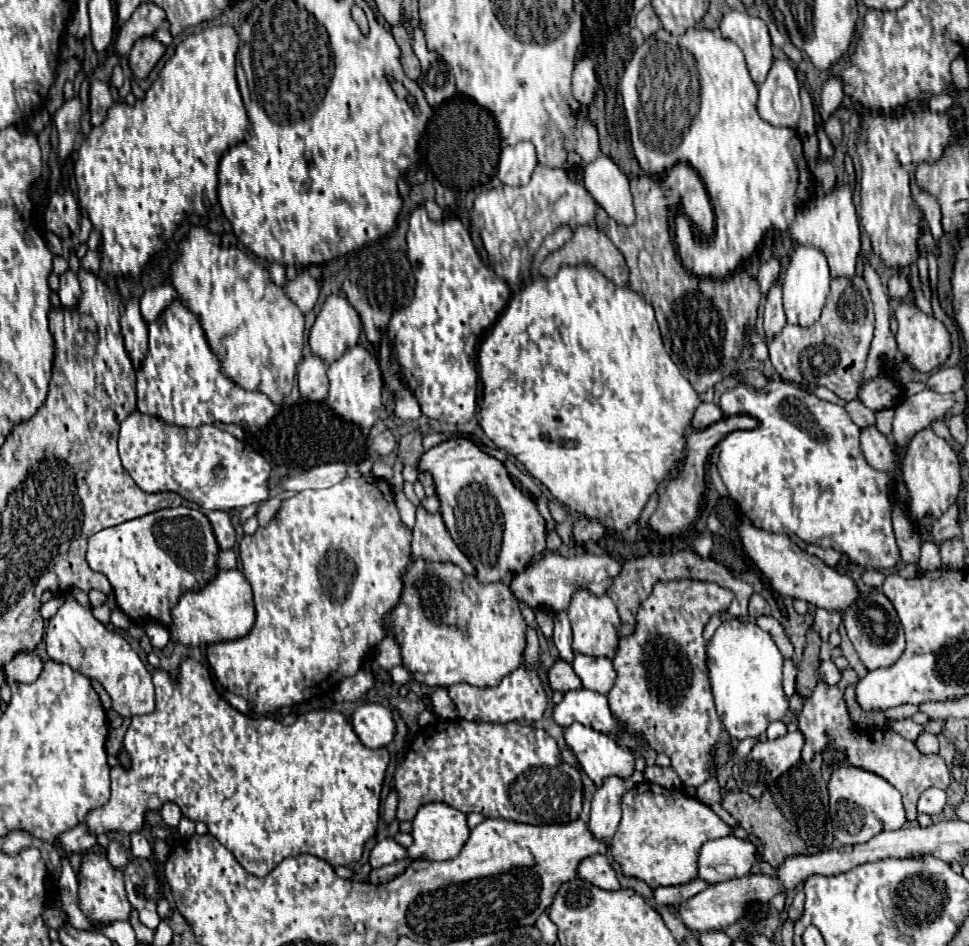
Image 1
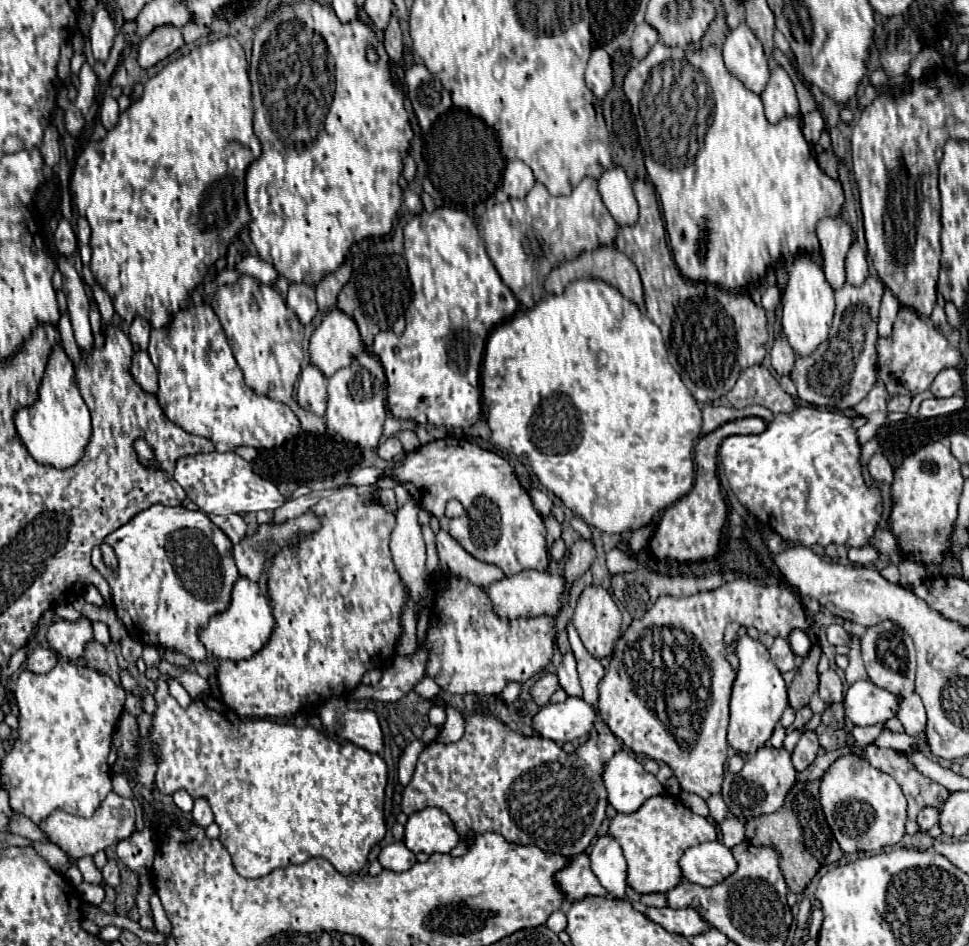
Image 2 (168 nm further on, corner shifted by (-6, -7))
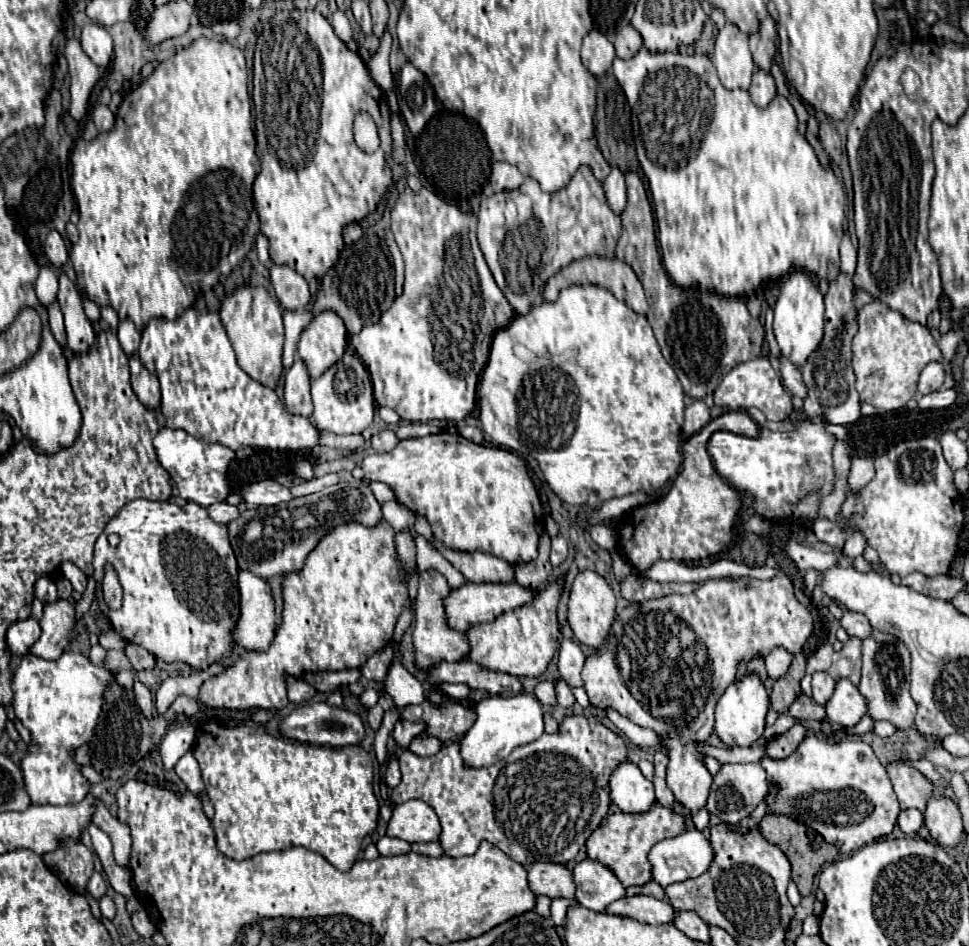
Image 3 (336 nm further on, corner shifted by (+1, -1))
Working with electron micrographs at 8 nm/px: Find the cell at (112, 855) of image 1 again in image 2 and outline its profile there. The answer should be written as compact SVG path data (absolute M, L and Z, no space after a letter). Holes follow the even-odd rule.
M109 859L107 865L103 867L103 881L109 883L111 887L119 885L119 867L117 867L115 859Z

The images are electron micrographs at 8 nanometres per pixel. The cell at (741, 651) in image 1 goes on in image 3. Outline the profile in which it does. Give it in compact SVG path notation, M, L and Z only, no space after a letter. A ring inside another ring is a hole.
M744 675L740 685L730 685L716 705L714 731L726 747L750 747L764 733L764 719L770 709L768 691L756 675Z

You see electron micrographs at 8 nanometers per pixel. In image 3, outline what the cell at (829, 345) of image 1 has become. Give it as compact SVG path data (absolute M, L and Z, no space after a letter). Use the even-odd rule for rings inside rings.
M840 273L836 281L830 283L830 289L824 297L826 303L824 339L818 351L814 351L806 361L806 365L802 367L802 377L808 387L804 413L808 417L822 417L826 423L834 423L834 425L850 425L860 417L860 401L858 401L858 391L854 389L854 371L850 365L852 361L850 341L858 331L858 323L856 323L858 311L852 303L852 295L854 295L852 277Z

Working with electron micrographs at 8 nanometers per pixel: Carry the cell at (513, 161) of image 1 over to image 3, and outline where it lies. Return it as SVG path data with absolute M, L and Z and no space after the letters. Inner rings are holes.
M500 161L492 165L490 173L490 187L494 191L506 191L506 189L518 189L524 181L524 175L510 163Z

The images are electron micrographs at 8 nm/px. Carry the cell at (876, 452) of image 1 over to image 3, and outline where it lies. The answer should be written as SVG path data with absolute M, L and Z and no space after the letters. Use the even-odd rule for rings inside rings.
M870 457L852 459L848 473L848 487L852 491L860 491L862 487L866 487L872 477L874 477L874 461Z

